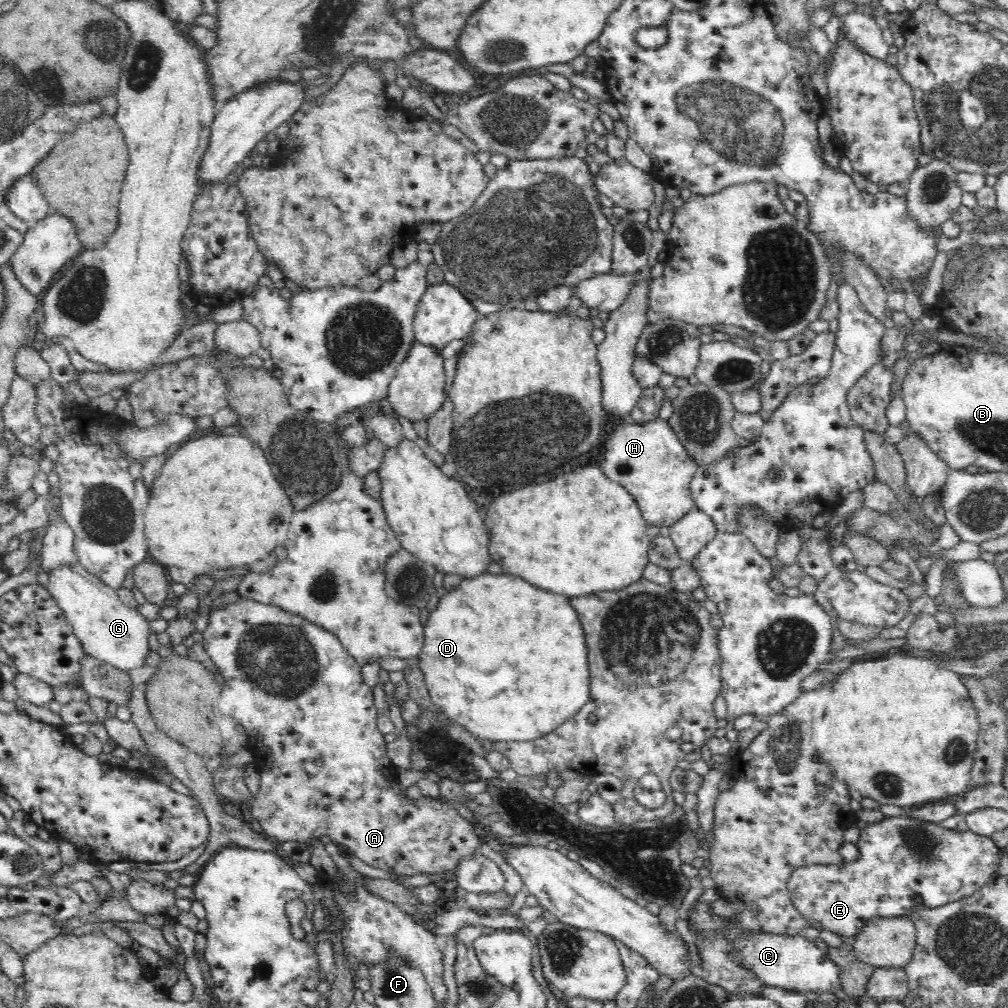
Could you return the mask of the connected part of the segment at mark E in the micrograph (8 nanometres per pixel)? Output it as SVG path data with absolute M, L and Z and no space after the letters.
M906 814L887 817L867 828L859 828L859 839L855 844L858 857L844 867L808 866L796 869L787 882L787 892L798 913L807 922L811 919L822 923L826 931L841 937L856 937L870 918L909 916L916 903L927 907L944 906L966 898L982 888L986 879L996 873L1000 866L1000 850L991 837L948 830L940 824L920 823Z

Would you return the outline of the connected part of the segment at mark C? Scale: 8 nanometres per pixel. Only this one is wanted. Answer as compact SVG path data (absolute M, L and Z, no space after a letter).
M695 902L694 906L690 908L690 918L688 920L688 929L690 929L691 934L698 939L700 937L700 941L704 940L712 940L712 938L719 938L719 940L725 940L729 946L731 946L731 950L726 950L726 951L733 951L735 953L735 957L733 958L733 961L735 964L738 966L741 966L743 970L747 970L747 972L751 972L753 976L755 976L758 980L761 980L764 985L768 986L777 986L789 991L796 991L802 994L806 994L808 992L813 992L816 994L822 994L822 993L830 993L834 992L834 988L840 987L840 982L839 982L839 970L838 966L835 962L832 962L832 959L828 958L825 955L825 952L822 952L818 946L814 944L814 942L803 938L800 935L793 936L792 934L771 934L771 932L751 932L750 930L745 930L745 928L739 928L735 922L729 922L730 918L726 918L721 916L720 914L717 914L717 912L712 911L712 903L710 902Z

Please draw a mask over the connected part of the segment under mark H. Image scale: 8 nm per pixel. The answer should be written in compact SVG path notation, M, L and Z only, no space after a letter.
M658 418L641 423L624 422L610 432L604 446L606 452L604 452L601 469L610 480L626 487L626 490L638 503L643 519L649 526L672 526L678 522L679 518L696 507L696 501L692 497L691 482L697 472L698 465L690 458L684 446L680 445L666 420Z

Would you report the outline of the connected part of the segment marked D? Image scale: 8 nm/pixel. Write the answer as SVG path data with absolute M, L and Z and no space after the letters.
M486 572L477 574L476 578L463 578L460 586L446 591L446 594L439 599L436 608L429 612L428 621L423 627L423 647L419 654L419 669L422 671L431 701L440 706L446 716L450 717L455 723L466 728L472 736L491 741L525 741L548 734L551 730L554 730L554 727L560 726L586 704L590 686L588 686L586 644L584 642L586 640L582 638L582 628L580 628L578 616L574 614L574 608L570 606L568 596L552 594L552 592L544 589L540 590L540 588L536 588L536 586L528 584L526 580L514 575Z

